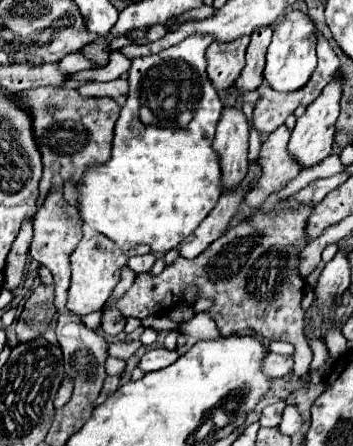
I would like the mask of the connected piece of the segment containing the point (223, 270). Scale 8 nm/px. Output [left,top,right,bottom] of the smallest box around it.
[113,205,313,376]

